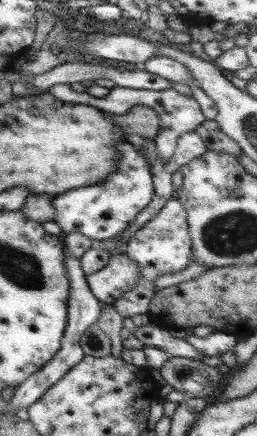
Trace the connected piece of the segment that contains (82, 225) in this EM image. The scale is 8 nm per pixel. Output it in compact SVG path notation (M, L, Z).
M119 141L115 145L115 150L117 152L114 172L107 174L103 181L95 185L63 191L51 199L51 206L55 210L55 219L52 221L64 234L79 232L92 241L117 236L151 200L153 185L148 158L140 147L136 147L131 141Z

